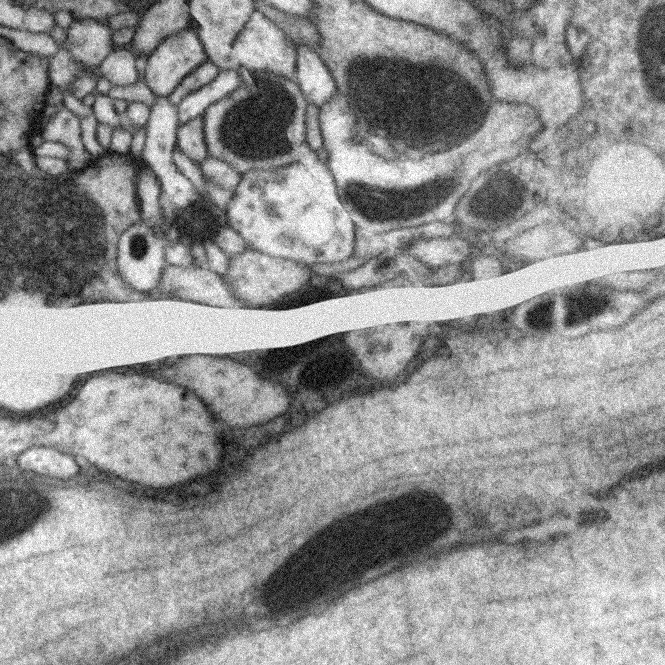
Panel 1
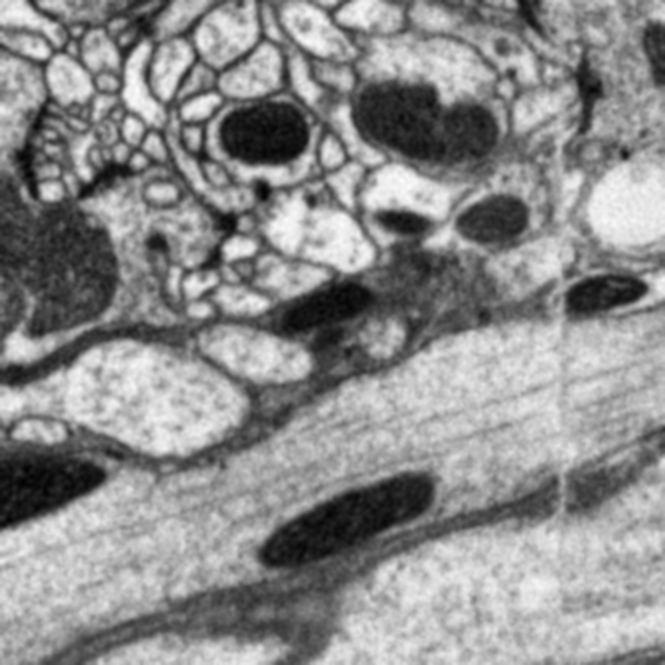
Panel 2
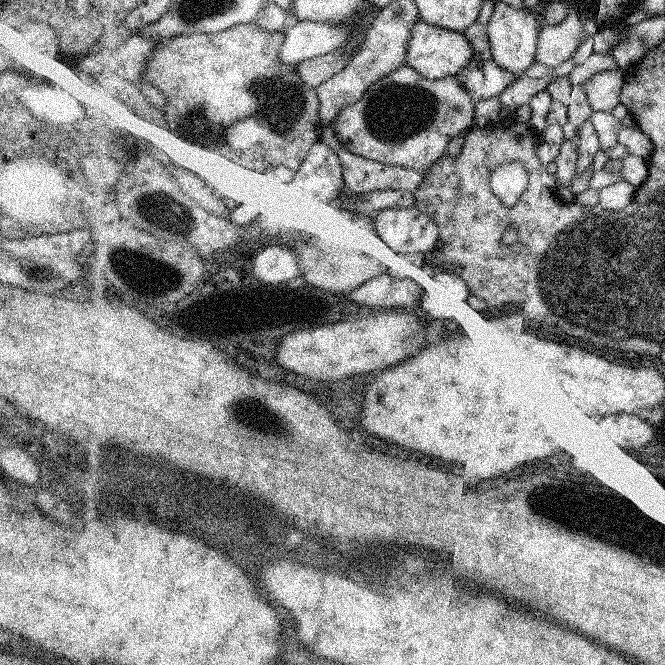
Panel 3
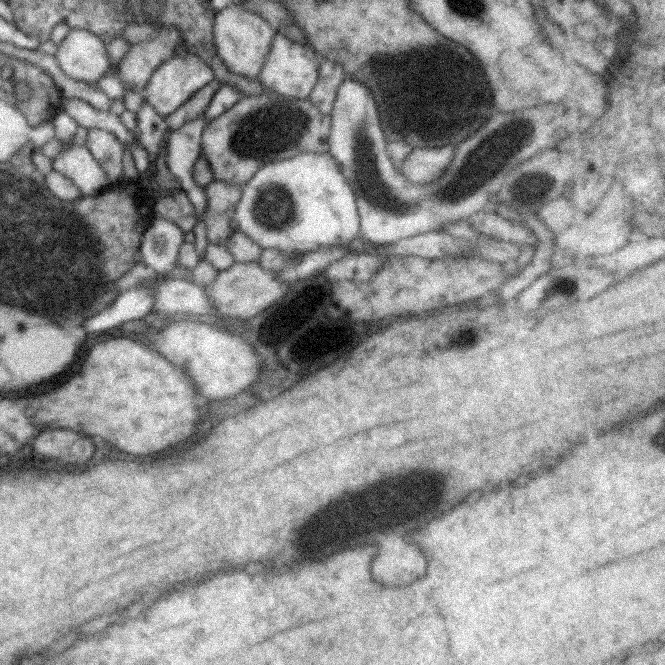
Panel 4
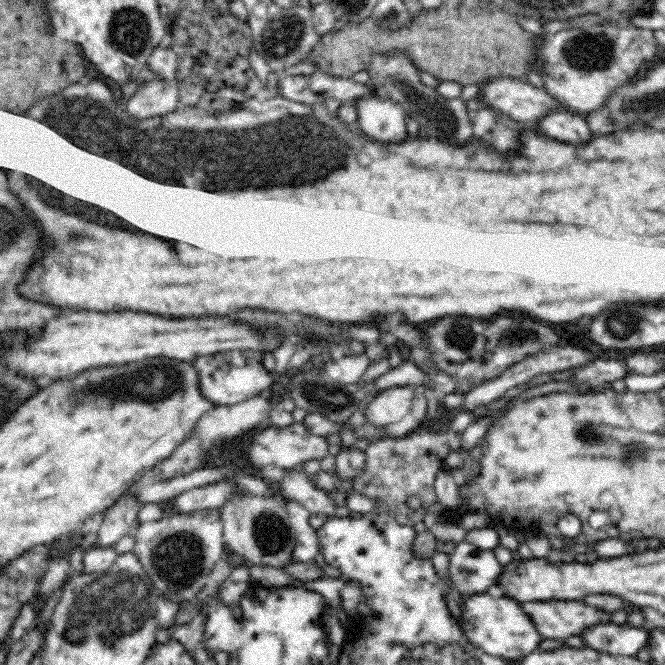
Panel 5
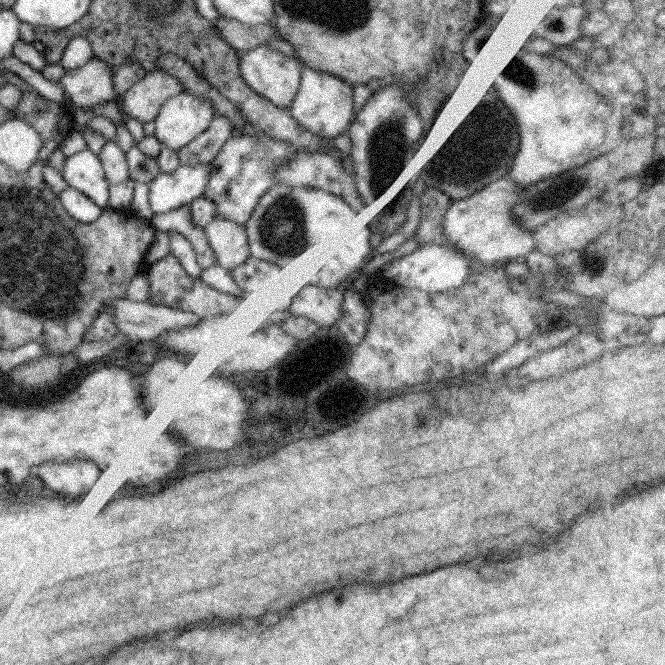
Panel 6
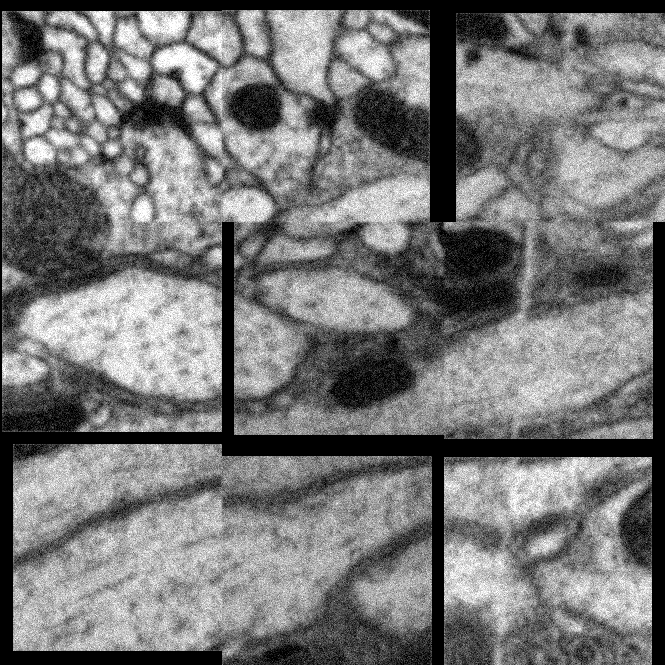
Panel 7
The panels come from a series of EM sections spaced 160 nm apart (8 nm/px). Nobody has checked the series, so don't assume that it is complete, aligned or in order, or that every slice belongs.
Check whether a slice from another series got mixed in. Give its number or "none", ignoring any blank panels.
5

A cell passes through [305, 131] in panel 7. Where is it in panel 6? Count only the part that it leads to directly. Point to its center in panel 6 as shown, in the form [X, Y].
[247, 165]

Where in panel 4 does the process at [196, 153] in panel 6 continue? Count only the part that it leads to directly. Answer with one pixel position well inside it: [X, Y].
[197, 104]

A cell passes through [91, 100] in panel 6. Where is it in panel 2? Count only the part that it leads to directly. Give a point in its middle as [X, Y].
[98, 52]

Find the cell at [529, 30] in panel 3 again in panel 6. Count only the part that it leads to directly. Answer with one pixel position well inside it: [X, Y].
[181, 118]

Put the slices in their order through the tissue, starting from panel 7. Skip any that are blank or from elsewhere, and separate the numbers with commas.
7, 3, 2, 1, 4, 6

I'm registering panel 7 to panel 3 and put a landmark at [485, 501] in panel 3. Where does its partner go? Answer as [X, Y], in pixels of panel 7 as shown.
[126, 422]

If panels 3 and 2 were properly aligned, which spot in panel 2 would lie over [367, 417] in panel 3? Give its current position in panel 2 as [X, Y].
[284, 414]

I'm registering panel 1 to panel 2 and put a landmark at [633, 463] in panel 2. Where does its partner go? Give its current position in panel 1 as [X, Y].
[632, 489]

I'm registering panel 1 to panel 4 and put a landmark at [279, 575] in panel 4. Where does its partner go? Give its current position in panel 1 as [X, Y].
[258, 626]

